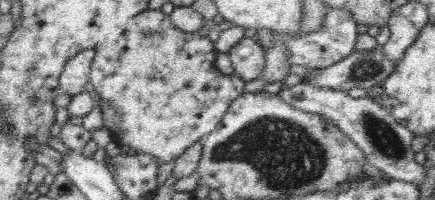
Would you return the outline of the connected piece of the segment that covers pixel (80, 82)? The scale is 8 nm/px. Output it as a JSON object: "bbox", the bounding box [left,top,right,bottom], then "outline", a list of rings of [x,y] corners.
{"bbox":[59,49,95,95],"outline":[[[86,49],[75,54],[66,61],[64,70],[59,76],[59,86],[69,95],[75,95],[84,90],[89,81],[95,49]]]}

